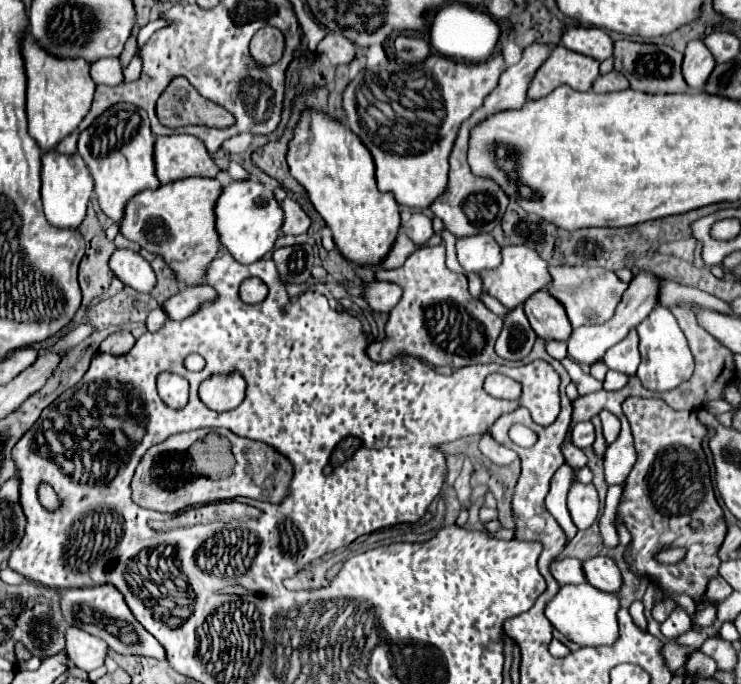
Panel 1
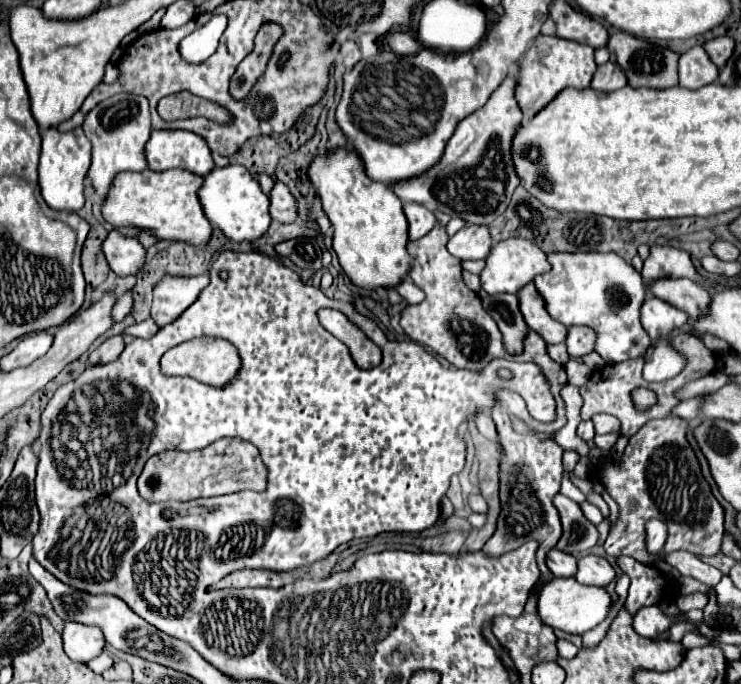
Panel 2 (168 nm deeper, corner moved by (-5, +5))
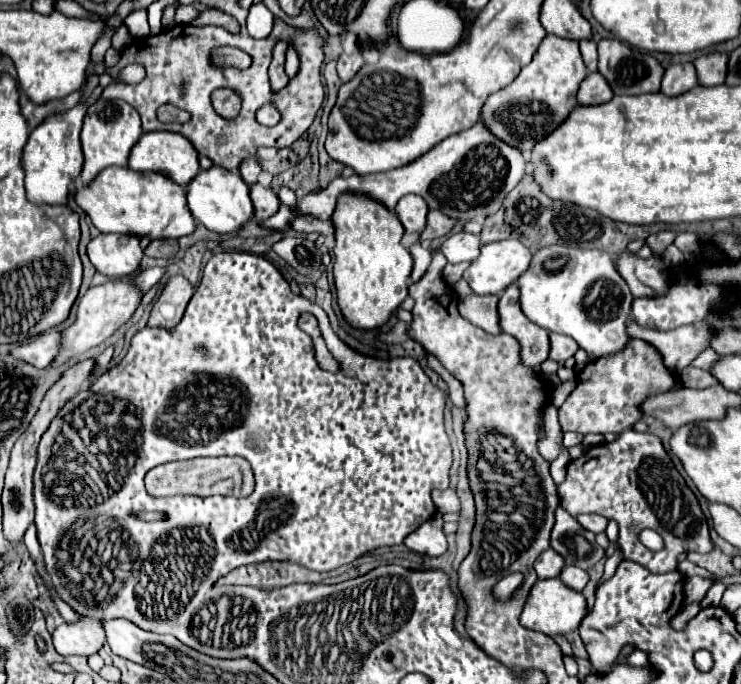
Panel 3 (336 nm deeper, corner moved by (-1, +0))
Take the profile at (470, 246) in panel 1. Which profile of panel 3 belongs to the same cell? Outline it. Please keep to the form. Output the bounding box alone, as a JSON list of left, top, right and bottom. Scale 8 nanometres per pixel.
[441,232,481,264]

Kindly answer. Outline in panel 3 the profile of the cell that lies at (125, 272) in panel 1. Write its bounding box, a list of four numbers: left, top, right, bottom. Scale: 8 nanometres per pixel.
[87,234,143,280]

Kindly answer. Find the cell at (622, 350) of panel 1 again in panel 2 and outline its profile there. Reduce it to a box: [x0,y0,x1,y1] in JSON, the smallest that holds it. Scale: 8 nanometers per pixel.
[533,253,651,363]

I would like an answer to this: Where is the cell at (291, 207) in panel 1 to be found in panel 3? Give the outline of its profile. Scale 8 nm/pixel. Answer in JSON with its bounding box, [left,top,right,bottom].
[251,184,281,220]

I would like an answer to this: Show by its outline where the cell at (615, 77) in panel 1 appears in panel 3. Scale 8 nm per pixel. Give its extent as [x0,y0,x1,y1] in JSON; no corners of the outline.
[577,72,613,106]

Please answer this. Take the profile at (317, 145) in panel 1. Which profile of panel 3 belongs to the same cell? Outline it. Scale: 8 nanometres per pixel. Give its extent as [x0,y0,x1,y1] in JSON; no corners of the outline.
[331,194,413,328]

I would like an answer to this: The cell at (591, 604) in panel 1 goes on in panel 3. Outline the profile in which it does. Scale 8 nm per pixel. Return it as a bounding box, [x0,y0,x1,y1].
[521,578,589,636]

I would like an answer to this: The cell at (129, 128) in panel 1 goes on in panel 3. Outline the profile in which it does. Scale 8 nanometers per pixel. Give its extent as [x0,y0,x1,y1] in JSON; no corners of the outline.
[81,98,141,186]

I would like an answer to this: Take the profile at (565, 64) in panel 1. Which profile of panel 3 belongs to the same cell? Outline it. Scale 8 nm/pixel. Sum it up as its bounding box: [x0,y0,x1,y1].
[481,36,587,154]

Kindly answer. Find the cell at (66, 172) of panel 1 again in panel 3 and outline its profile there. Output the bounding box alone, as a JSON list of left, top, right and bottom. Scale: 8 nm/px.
[23,86,103,206]

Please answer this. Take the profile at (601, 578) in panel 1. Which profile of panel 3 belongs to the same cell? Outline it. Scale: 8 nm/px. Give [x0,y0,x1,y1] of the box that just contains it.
[559,566,589,592]

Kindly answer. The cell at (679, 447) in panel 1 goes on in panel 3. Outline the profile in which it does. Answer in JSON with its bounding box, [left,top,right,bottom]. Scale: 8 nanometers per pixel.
[557,430,713,572]

